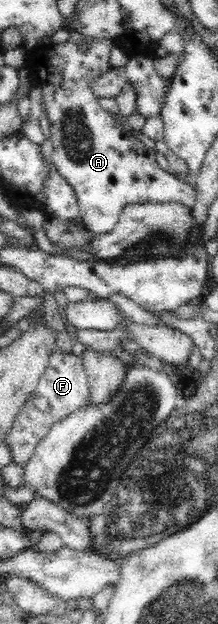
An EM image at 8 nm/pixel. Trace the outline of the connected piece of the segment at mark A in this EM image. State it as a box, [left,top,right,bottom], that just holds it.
[24,29,197,235]

